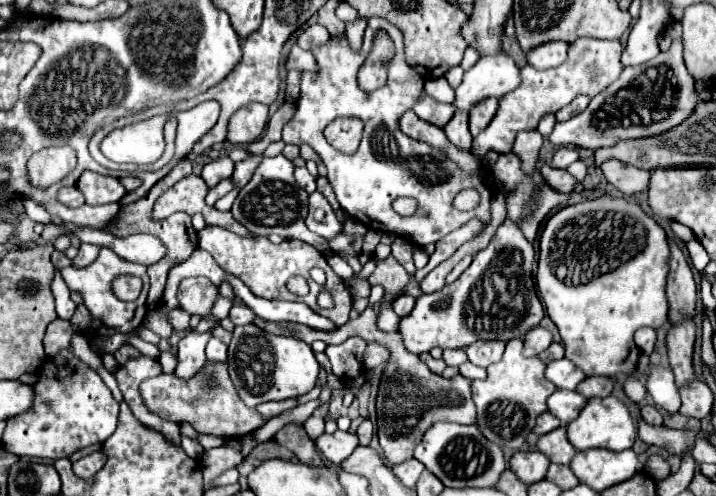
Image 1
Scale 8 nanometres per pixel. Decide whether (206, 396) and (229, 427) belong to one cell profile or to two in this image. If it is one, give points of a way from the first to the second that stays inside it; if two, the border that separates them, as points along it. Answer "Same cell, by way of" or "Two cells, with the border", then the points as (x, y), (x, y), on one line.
Same cell, by way of (221, 414)

